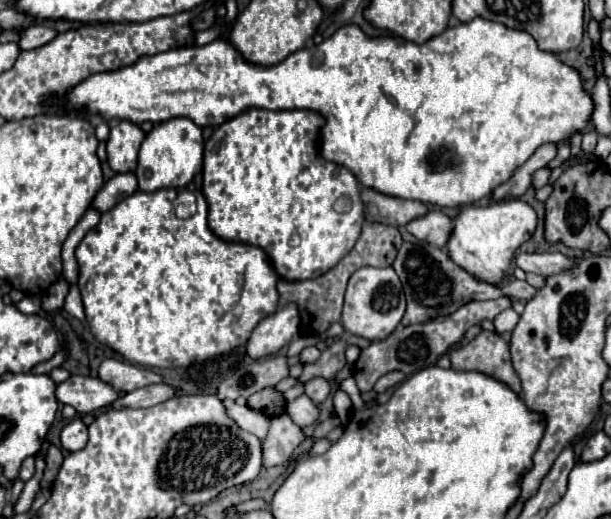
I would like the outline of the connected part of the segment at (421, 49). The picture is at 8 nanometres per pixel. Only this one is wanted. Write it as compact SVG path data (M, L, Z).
M475 17L469 23L461 23L457 27L449 27L445 29L441 35L431 37L429 41L417 45L411 41L395 41L401 37L375 37L375 39L367 39L363 35L363 31L357 25L345 25L339 31L335 31L327 41L319 43L319 45L311 45L305 47L301 51L295 51L293 55L289 55L285 61L271 65L271 67L263 67L263 65L255 65L243 59L243 55L225 39L215 39L207 45L193 45L193 47L179 47L179 49L169 49L167 53L157 53L151 57L141 57L139 61L135 61L135 65L127 65L123 69L115 69L115 71L107 71L107 73L95 73L87 79L83 79L79 85L71 87L65 97L51 97L47 101L43 101L47 107L51 103L63 103L65 109L61 109L63 115L67 113L75 113L81 117L91 117L91 115L99 115L105 121L109 119L127 119L131 123L165 123L173 117L187 117L191 119L197 127L219 127L223 125L223 121L229 121L231 117L247 111L249 107L257 107L257 109L309 109L315 113L321 113L325 117L325 125L319 131L319 151L321 157L325 161L333 161L337 165L347 167L365 187L371 187L379 193L385 195L393 195L393 197L401 197L401 199L417 199L421 203L433 203L439 207L461 207L461 205L471 205L481 201L483 197L487 197L497 185L505 183L511 173L523 165L539 145L543 143L561 143L565 139L569 139L573 133L581 131L587 121L591 121L591 111L593 111L593 101L591 95L583 89L581 77L575 69L563 65L553 53L541 51L535 43L535 39L525 33L525 31L517 31L517 29L507 29L501 23L495 21L487 21L483 17Z

